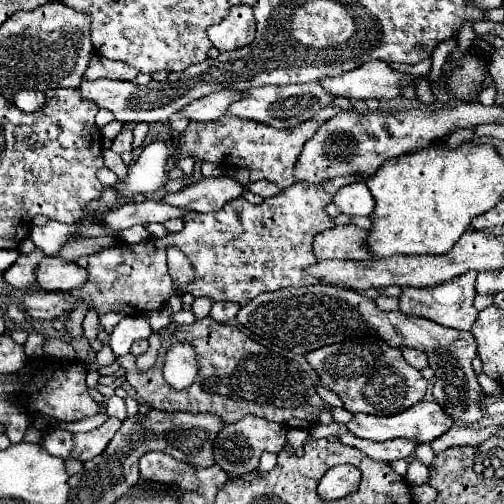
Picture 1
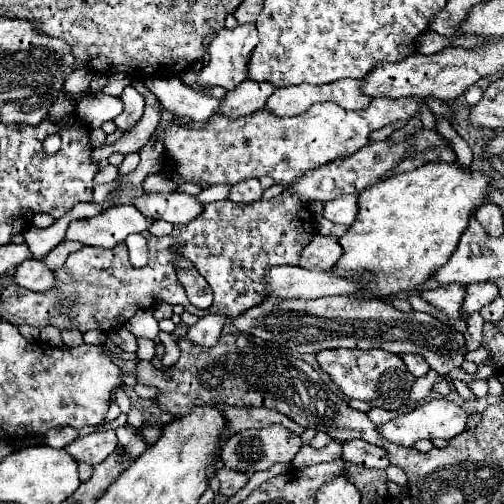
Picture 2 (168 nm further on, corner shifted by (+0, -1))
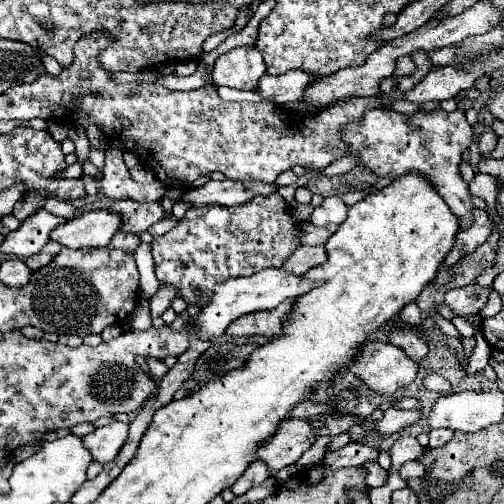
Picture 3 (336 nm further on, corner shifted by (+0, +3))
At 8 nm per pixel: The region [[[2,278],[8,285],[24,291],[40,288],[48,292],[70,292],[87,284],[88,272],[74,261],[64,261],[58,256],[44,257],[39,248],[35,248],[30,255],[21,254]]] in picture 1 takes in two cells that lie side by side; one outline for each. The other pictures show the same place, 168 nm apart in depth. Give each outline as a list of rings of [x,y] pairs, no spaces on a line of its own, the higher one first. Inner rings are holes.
[[[35,248],[27,256],[21,254],[17,261],[4,271],[2,278],[8,285],[24,291],[31,288],[40,288],[36,279],[36,269],[42,259],[44,259],[44,256],[39,248]]]
[[[44,257],[36,269],[36,279],[40,289],[48,292],[64,292],[79,289],[87,284],[88,272],[85,268],[80,267],[74,261],[64,261],[62,257]]]

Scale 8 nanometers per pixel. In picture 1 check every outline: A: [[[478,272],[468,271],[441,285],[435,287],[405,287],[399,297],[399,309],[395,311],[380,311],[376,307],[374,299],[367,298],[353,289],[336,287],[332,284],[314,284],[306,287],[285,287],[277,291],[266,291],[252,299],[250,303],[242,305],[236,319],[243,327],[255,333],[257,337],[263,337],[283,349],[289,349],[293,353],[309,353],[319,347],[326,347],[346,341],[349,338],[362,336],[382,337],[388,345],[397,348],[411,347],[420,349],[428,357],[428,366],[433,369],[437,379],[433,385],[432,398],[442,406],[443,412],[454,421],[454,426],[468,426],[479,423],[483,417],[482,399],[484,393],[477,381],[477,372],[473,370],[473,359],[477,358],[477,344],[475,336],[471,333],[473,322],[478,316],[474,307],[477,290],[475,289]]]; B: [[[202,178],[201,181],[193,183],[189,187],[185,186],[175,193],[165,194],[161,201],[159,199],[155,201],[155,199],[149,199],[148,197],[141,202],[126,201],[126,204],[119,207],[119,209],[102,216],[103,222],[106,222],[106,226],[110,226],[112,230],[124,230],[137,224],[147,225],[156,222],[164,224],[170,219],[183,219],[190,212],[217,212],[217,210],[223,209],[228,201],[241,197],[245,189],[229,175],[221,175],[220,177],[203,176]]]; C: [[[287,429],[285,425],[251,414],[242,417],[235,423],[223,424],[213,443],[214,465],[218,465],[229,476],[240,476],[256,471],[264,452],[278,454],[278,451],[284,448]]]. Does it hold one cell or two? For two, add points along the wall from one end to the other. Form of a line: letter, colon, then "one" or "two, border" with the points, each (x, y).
A: two, border (398, 310), (411, 316), (429, 318), (443, 326), (470, 330)
B: two, border (161, 200), (165, 200), (173, 205), (181, 205), (190, 211)
C: one

